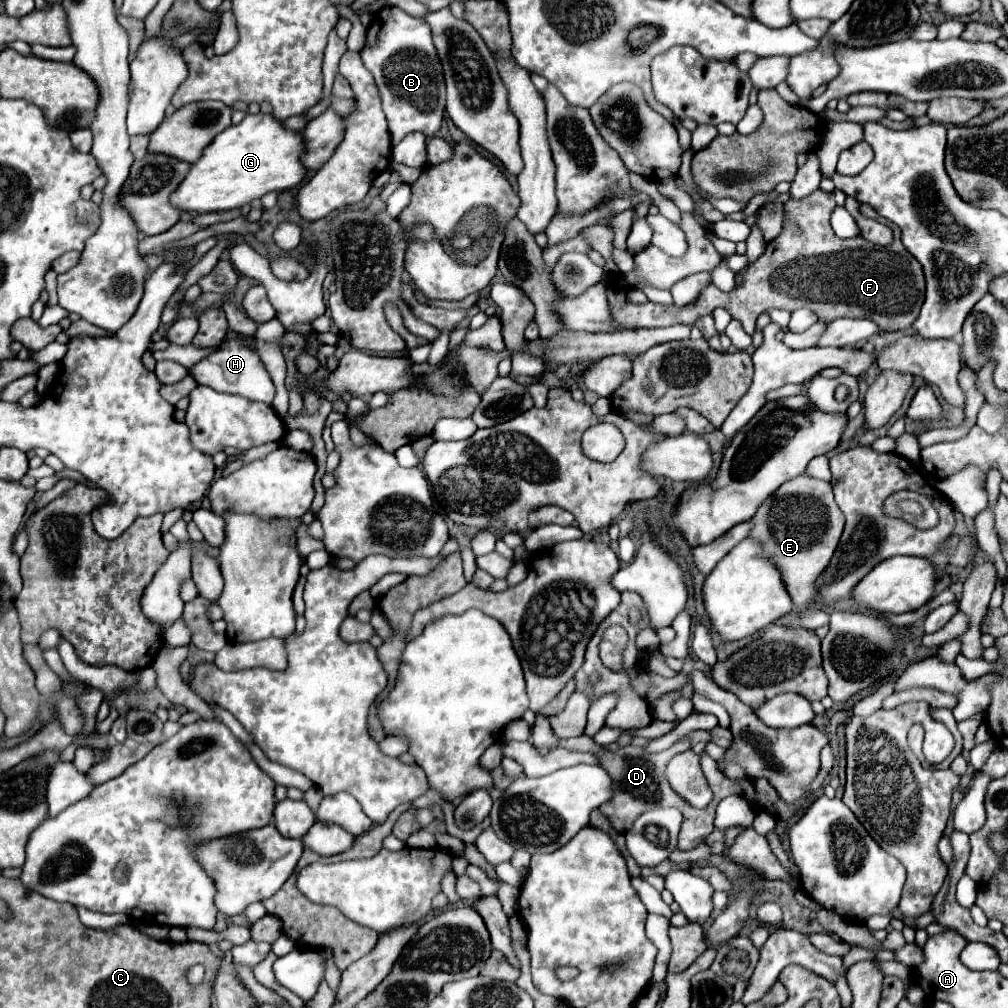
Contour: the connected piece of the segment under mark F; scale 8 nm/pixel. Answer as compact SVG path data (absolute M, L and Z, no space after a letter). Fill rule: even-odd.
M816 190L802 200L786 202L786 218L794 216L796 226L788 220L784 222L784 232L766 244L766 252L742 272L742 284L732 292L722 292L714 284L708 284L694 304L664 306L656 302L634 304L628 300L624 288L608 286L606 300L612 320L626 330L662 328L674 324L692 326L696 318L710 314L716 308L724 308L734 320L742 322L748 334L754 334L756 318L770 308L782 308L788 312L810 308L820 320L826 322L836 318L868 318L878 322L878 326L886 332L908 330L924 304L926 282L920 262L902 246L898 226L892 226L894 242L890 246L878 246L876 250L876 244L862 236L848 240L838 238L830 226L832 210L834 196L822 190Z

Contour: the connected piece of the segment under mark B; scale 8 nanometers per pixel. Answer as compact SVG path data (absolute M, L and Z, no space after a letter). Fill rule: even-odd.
M382 8L368 28L360 56L382 94L382 108L388 120L392 144L398 144L412 132L422 132L428 138L436 136L444 118L446 88L428 24L400 8Z

